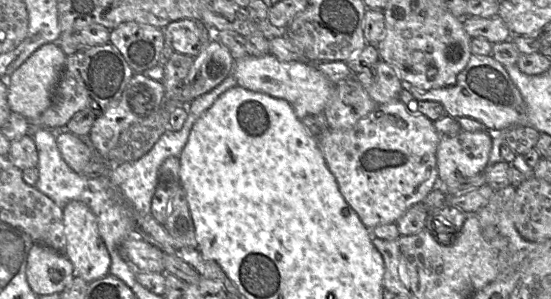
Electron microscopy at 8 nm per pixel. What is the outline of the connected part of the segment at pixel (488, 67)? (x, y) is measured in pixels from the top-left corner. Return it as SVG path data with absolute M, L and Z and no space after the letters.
M472 55L466 67L457 75L454 84L429 90L404 84L418 100L431 100L442 104L446 115L453 118L470 117L490 130L508 130L526 123L527 107L519 89L511 80L505 67L492 55Z

